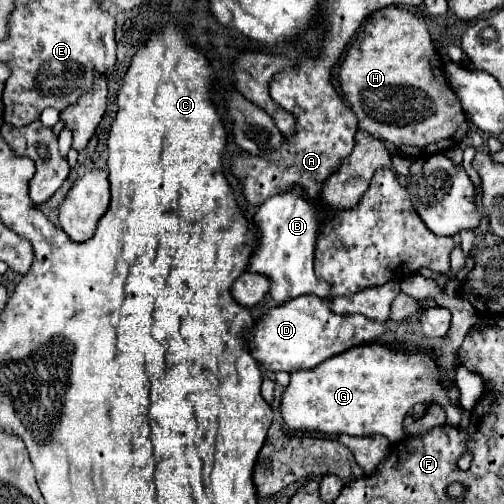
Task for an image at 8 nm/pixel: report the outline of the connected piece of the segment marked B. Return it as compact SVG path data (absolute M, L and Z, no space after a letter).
M291 188L281 194L275 194L263 202L263 206L255 212L255 224L259 226L259 248L257 254L251 258L249 272L261 272L273 280L271 298L277 304L285 304L301 294L315 294L315 296L329 296L329 284L317 280L313 262L315 262L315 248L319 238L319 206L313 200L303 196L301 188Z

